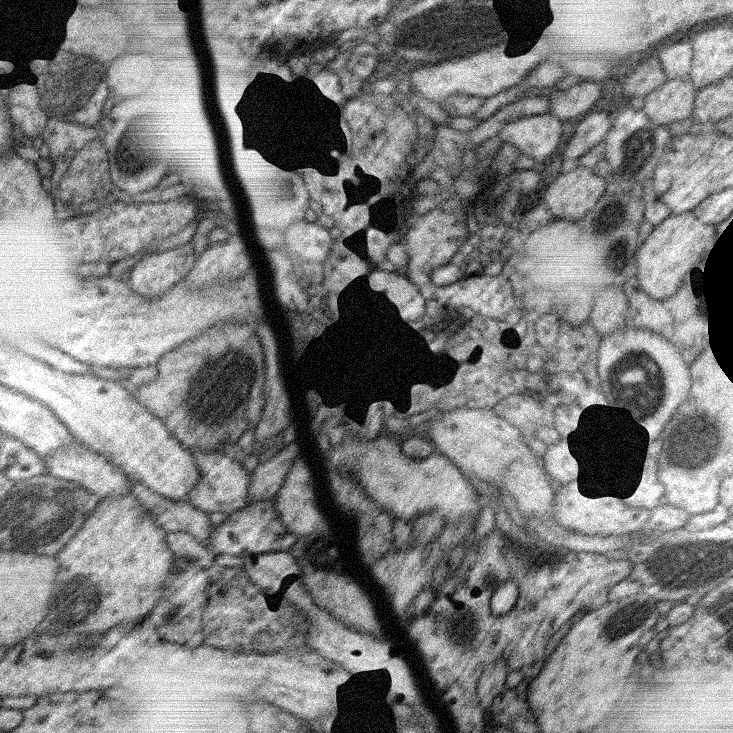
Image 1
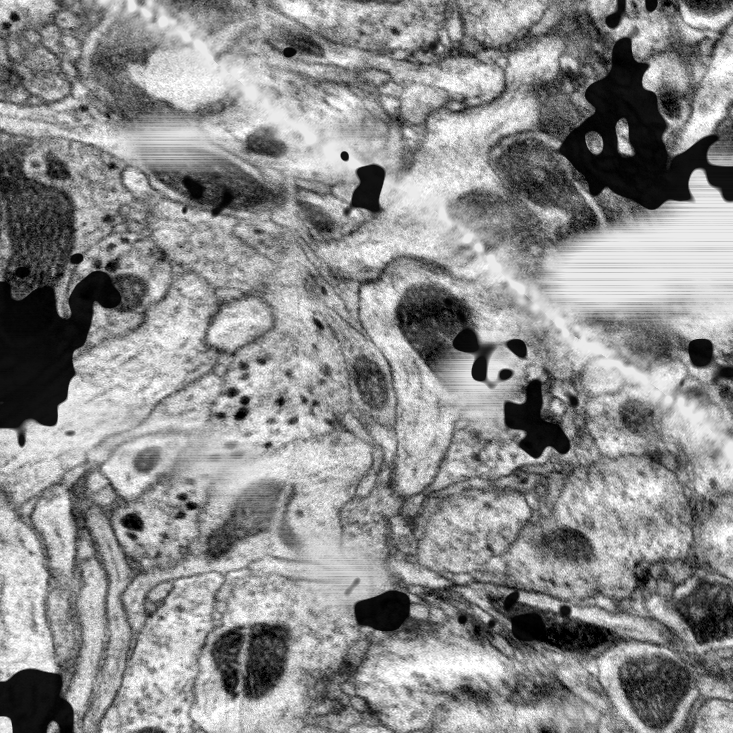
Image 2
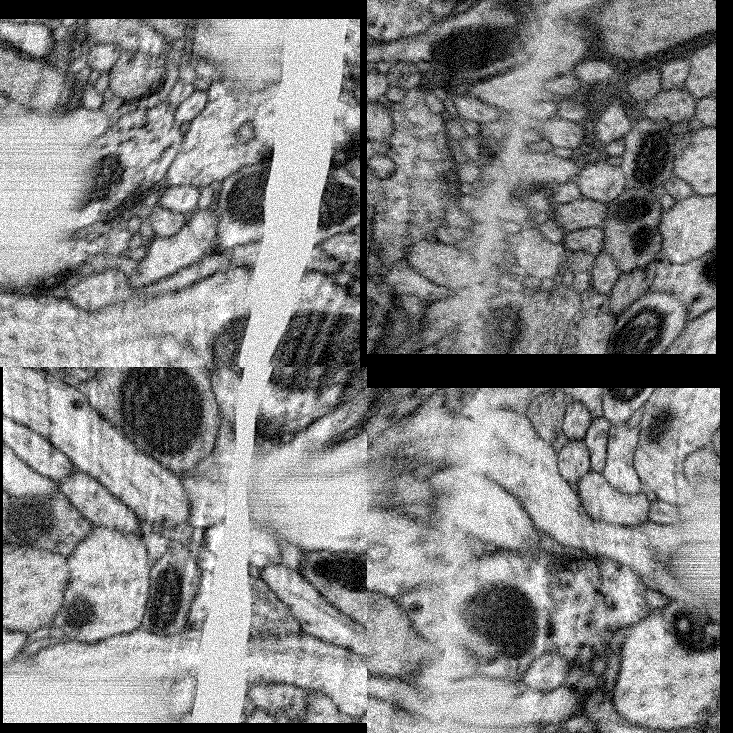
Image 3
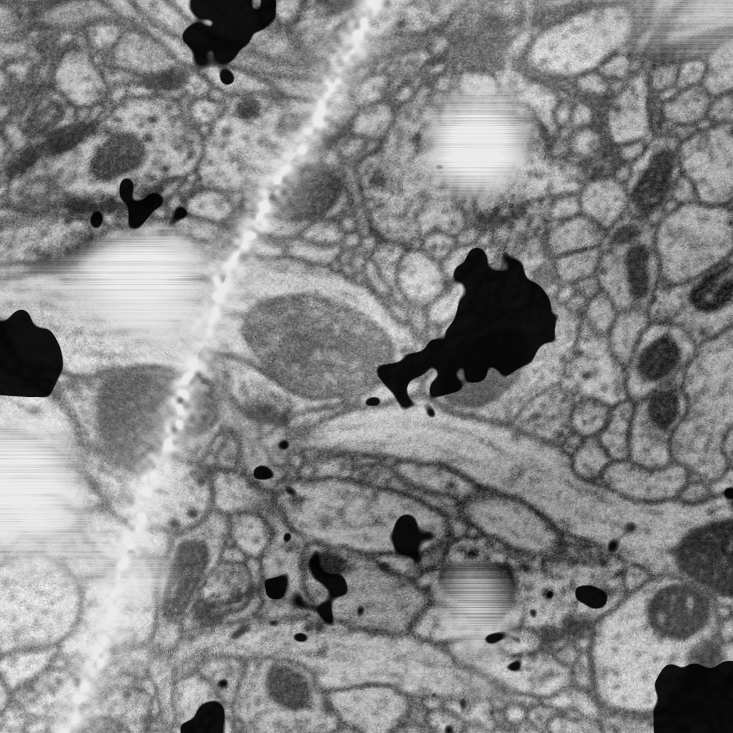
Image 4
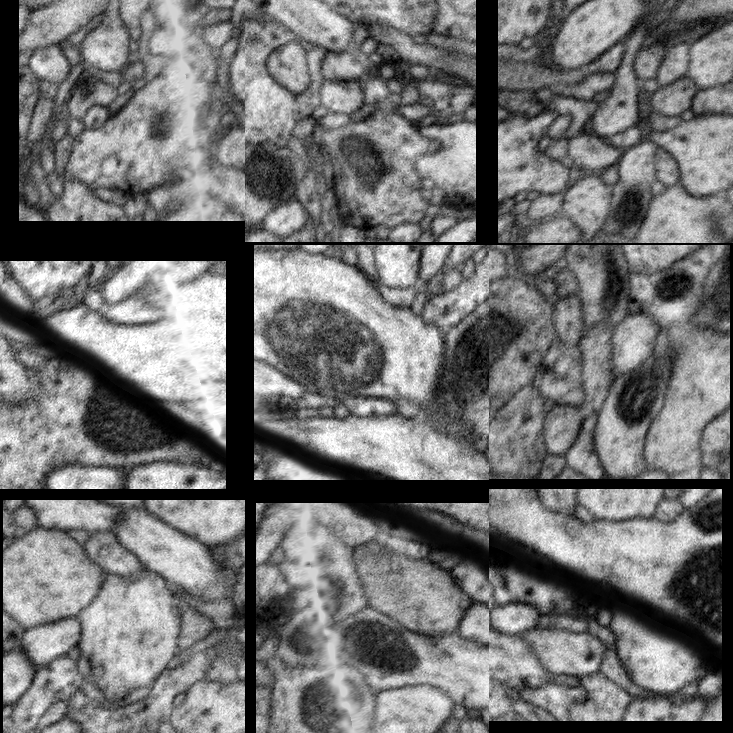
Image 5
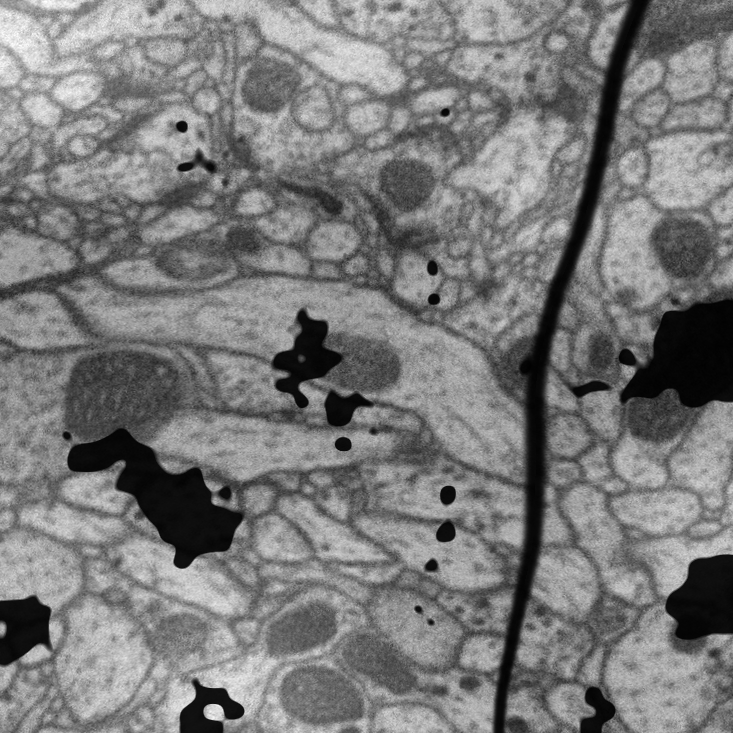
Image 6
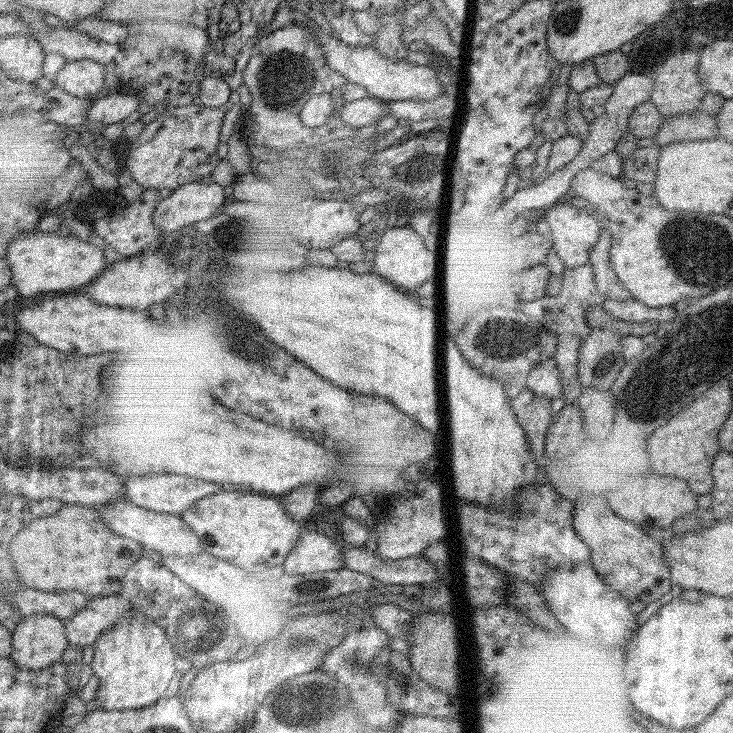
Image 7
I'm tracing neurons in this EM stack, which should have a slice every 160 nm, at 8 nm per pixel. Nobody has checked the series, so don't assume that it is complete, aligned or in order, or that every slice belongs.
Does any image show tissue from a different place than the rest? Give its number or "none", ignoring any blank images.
2

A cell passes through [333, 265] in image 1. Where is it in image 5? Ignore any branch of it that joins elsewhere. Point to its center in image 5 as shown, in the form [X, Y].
[374, 183]

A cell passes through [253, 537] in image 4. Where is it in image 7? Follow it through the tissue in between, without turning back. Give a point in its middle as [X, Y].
[313, 554]

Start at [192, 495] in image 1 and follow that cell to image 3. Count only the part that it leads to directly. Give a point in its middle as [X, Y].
[208, 503]

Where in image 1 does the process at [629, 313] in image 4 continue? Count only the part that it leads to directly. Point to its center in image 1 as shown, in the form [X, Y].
[610, 306]

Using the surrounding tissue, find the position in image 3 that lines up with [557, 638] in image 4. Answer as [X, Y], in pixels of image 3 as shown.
[588, 663]

